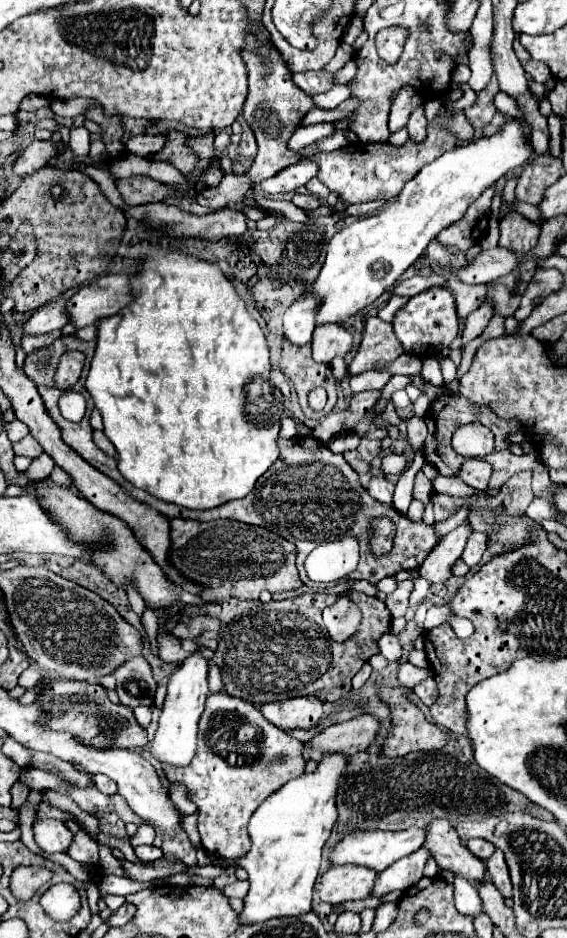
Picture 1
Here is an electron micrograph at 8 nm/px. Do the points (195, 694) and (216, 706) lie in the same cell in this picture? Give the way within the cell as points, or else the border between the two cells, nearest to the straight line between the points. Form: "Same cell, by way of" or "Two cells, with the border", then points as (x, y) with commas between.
Two cells, with the border (162, 764), (178, 768), (185, 768), (191, 764), (197, 750), (198, 724), (205, 710), (207, 697), (210, 694)

